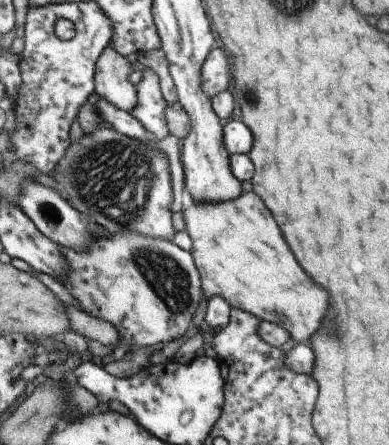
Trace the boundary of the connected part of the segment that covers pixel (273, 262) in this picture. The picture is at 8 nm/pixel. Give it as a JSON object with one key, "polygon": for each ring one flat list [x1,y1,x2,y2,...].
{"polygon":[[246,192,238,199,220,203,201,203,194,200,184,213,188,220,187,231,193,238,192,252,202,272,207,303,209,304,213,296,224,296,233,308,252,312,265,321,280,324,290,334,293,343,309,345,311,336,323,328,323,320,327,318,329,294,325,288,317,286,297,264,265,200,257,192]]}

